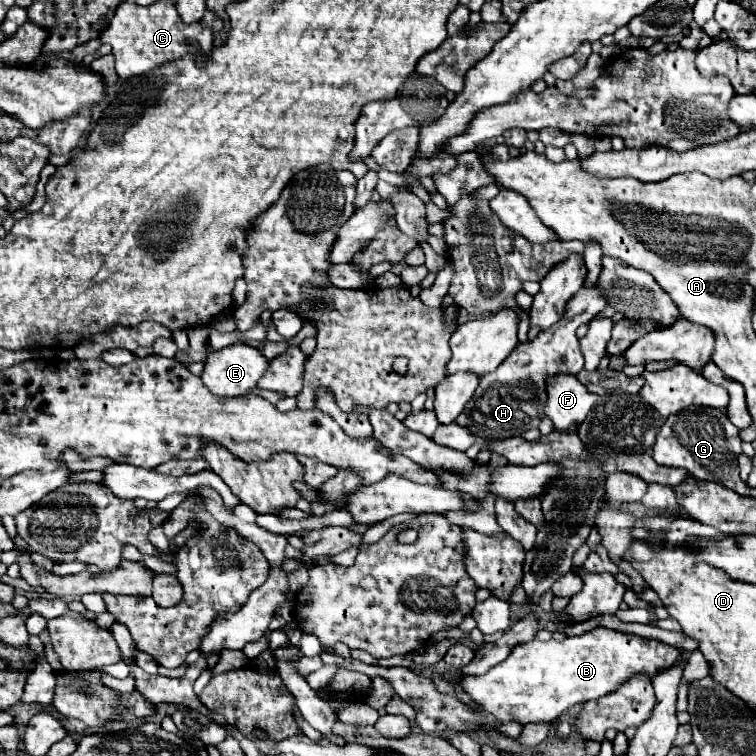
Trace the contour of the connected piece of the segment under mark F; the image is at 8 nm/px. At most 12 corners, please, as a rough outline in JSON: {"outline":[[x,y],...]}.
{"outline":[[575,376],[547,380],[545,414],[557,432],[579,426],[597,394]]}

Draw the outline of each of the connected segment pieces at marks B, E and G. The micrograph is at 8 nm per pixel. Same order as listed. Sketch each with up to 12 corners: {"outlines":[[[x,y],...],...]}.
{"outlines":[[[597,626],[517,644],[453,684],[501,722],[553,722],[671,644]],[[233,344],[207,356],[201,380],[217,396],[243,396],[267,364]],[[717,408],[665,420],[653,446],[661,466],[747,496],[739,430]]]}

